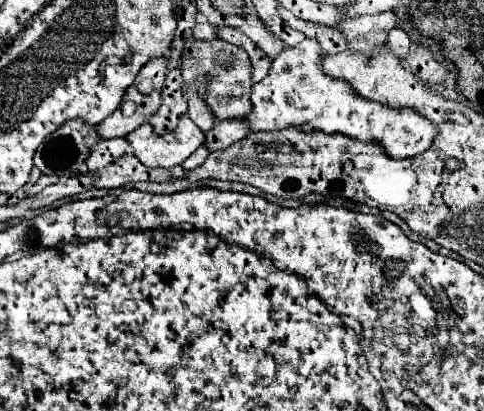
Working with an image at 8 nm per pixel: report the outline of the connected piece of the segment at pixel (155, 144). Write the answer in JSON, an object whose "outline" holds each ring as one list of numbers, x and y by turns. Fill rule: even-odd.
{"outline":[[189,118,189,124,178,124,178,130,176,132,169,132,168,136,155,135,151,131,151,125,145,123,139,129,135,129,133,133,129,133,127,141,133,147,135,157,145,167,167,167,169,169,169,167,175,167,175,165,183,163,193,151,199,149,205,141,205,134]]}

